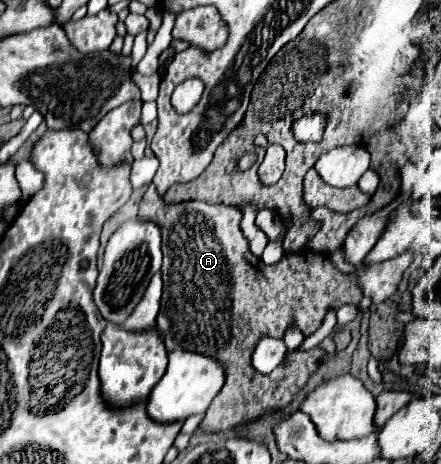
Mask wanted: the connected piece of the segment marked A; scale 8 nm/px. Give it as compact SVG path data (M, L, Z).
M150 184L142 202L140 202L140 220L150 220L162 228L162 276L164 276L164 294L162 294L162 308L158 314L156 330L164 336L166 350L172 352L176 348L198 352L218 360L226 370L224 388L212 400L206 410L206 416L200 422L202 432L228 432L238 426L250 424L262 418L270 410L286 408L294 396L304 388L308 378L328 358L324 348L312 348L308 352L292 352L285 365L279 365L277 371L270 374L260 374L250 366L250 354L260 340L260 336L270 334L274 338L282 338L288 324L294 322L304 336L314 334L330 308L338 310L344 304L358 306L362 300L360 284L356 275L344 275L332 268L332 260L326 254L318 254L312 250L302 250L296 254L286 254L280 262L266 266L260 258L256 258L248 250L248 240L240 228L242 212L230 206L214 206L200 200L190 200L182 204L166 206L164 200L158 196L156 188Z

